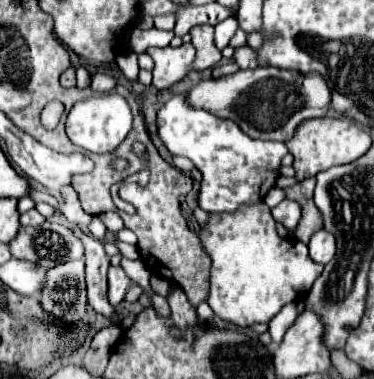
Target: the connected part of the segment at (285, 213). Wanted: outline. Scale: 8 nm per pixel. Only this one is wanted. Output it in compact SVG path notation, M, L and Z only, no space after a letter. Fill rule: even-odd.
M282 200L276 208L272 208L272 216L276 222L284 224L288 230L294 230L302 218L302 208L294 200Z

